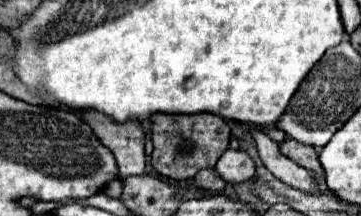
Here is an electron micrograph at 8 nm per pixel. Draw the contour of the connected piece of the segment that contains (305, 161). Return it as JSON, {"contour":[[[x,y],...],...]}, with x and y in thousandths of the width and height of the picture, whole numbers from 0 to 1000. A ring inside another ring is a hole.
{"contour":[[[795,634],[778,662],[778,708],[789,708],[801,736],[812,736],[823,764],[834,764],[839,782],[850,782],[861,801],[889,782],[884,718],[878,718],[878,699],[861,671],[839,671],[839,662],[823,662],[817,644]]]}

